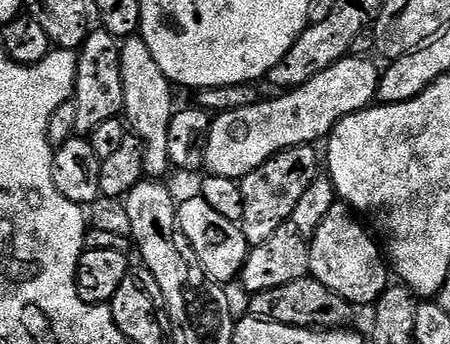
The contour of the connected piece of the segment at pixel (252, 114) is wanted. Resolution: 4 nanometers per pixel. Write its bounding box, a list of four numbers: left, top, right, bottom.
[204,56,382,179]

